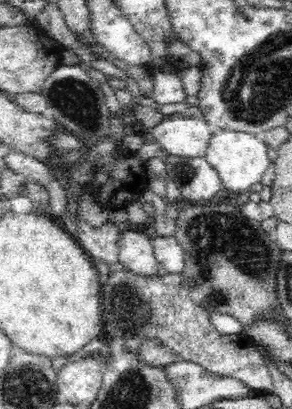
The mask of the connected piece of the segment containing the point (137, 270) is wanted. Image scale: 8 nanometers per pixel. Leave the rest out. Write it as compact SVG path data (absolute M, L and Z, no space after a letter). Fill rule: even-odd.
M133 229L122 231L117 245L119 266L138 276L156 275L159 264L148 235Z

